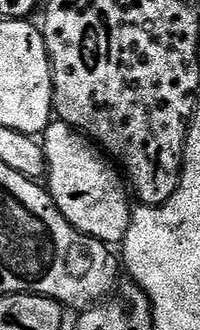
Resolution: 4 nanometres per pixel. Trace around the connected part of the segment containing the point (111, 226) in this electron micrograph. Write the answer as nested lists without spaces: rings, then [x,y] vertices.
[[[59,121],[48,124],[42,142],[48,162],[48,193],[55,201],[56,208],[66,217],[66,221],[70,221],[70,225],[99,243],[123,244],[130,229],[134,207],[133,204],[128,204],[129,188],[113,160],[87,135],[82,135],[70,125]]]

